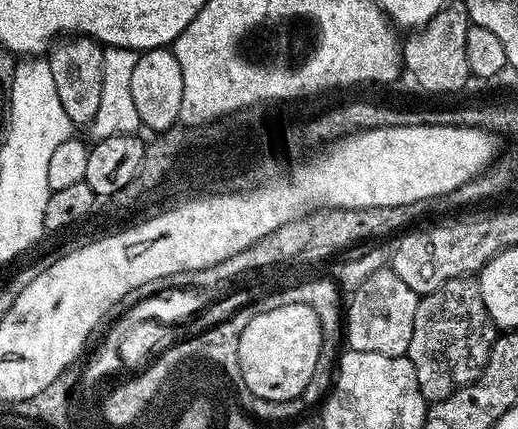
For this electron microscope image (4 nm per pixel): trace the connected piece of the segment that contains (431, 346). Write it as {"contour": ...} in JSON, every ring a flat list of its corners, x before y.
{"contour":[[464,275,449,279,440,289,421,296,406,355,416,369,416,381,427,404,475,383,488,361,495,338,496,328,488,309,484,309,477,278]]}

